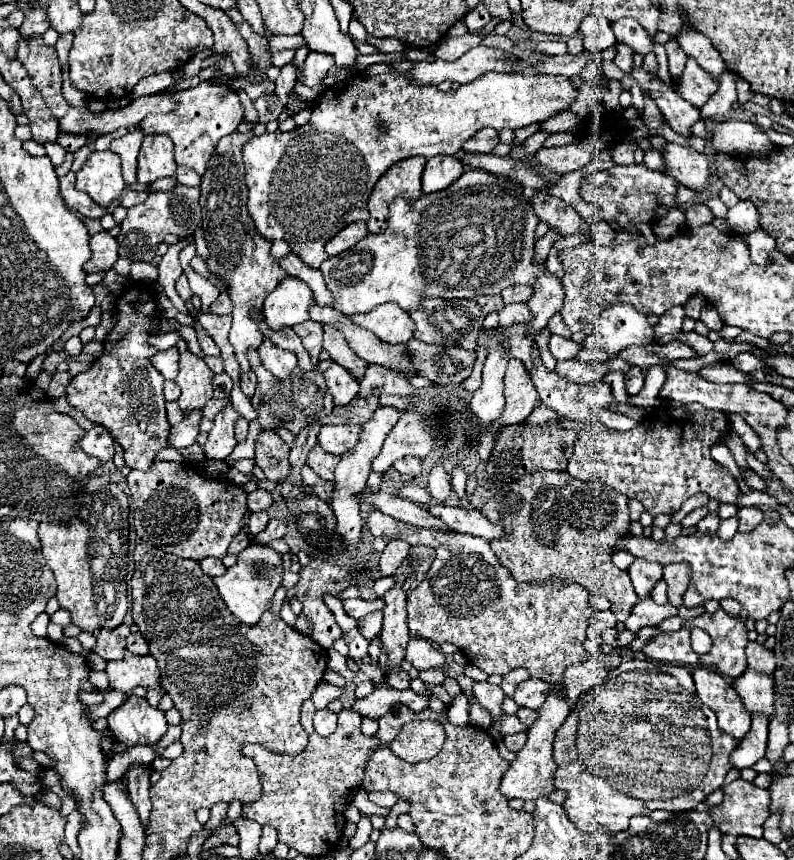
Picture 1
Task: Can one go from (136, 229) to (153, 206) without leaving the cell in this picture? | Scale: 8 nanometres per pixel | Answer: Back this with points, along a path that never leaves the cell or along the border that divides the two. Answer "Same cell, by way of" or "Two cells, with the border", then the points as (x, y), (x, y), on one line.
Same cell, by way of (165, 214)

